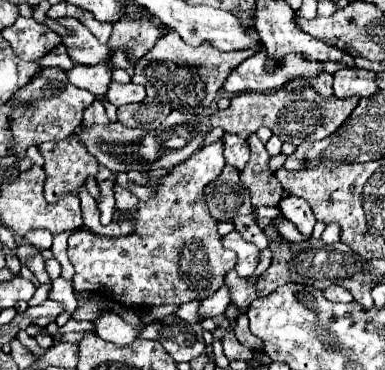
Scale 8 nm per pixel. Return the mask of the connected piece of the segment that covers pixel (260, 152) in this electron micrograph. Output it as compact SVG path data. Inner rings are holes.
M250 134L246 142L250 146L250 162L246 164L246 170L240 172L240 178L242 178L242 184L252 194L252 206L254 208L278 206L284 190L276 180L276 176L272 176L268 170L270 156L256 134Z

